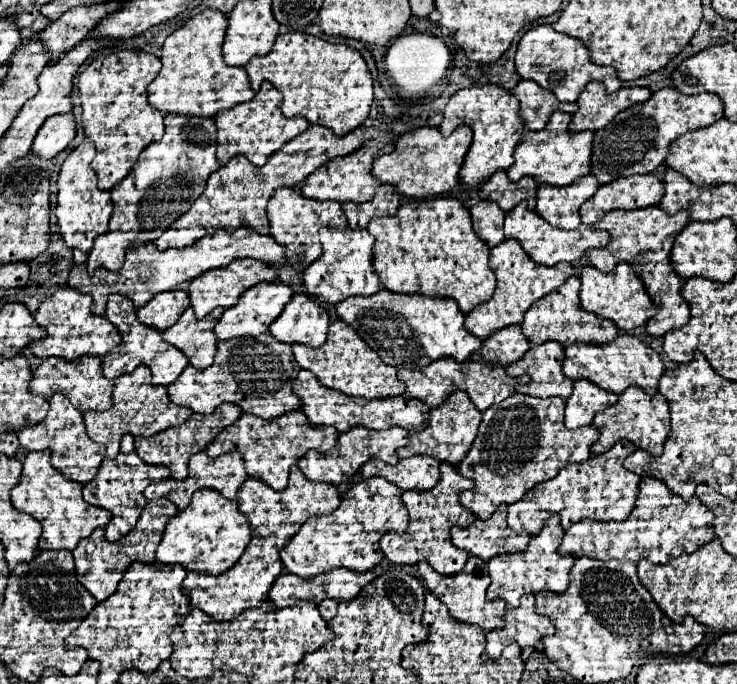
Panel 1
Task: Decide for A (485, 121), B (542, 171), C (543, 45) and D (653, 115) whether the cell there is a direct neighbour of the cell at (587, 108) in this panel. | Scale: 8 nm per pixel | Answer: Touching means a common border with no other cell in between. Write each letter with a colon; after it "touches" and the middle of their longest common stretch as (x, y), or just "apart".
A: apart
B: touches (582, 131)
C: touches (599, 81)
D: touches (623, 110)

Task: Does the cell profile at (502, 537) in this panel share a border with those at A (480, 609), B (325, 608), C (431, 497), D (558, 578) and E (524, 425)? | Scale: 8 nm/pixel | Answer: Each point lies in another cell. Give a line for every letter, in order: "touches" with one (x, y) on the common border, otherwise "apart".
A: touches (479, 557)
B: apart
C: touches (452, 541)
D: touches (512, 552)
E: touches (493, 512)

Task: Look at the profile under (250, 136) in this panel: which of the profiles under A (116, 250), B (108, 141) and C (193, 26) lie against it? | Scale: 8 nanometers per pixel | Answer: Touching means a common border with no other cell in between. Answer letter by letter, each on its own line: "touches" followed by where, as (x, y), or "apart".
A: touches (216, 143)
B: apart
C: touches (234, 105)

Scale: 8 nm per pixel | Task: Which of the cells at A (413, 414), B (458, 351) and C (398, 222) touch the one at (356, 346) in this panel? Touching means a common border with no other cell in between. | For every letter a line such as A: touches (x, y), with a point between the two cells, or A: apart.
A: touches (345, 392)
B: touches (367, 344)
C: apart

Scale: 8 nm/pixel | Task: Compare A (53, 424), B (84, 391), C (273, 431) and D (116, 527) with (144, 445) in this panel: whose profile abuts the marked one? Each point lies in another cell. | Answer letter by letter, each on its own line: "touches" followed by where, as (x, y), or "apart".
A: apart
B: apart
C: touches (222, 429)
D: touches (153, 464)

